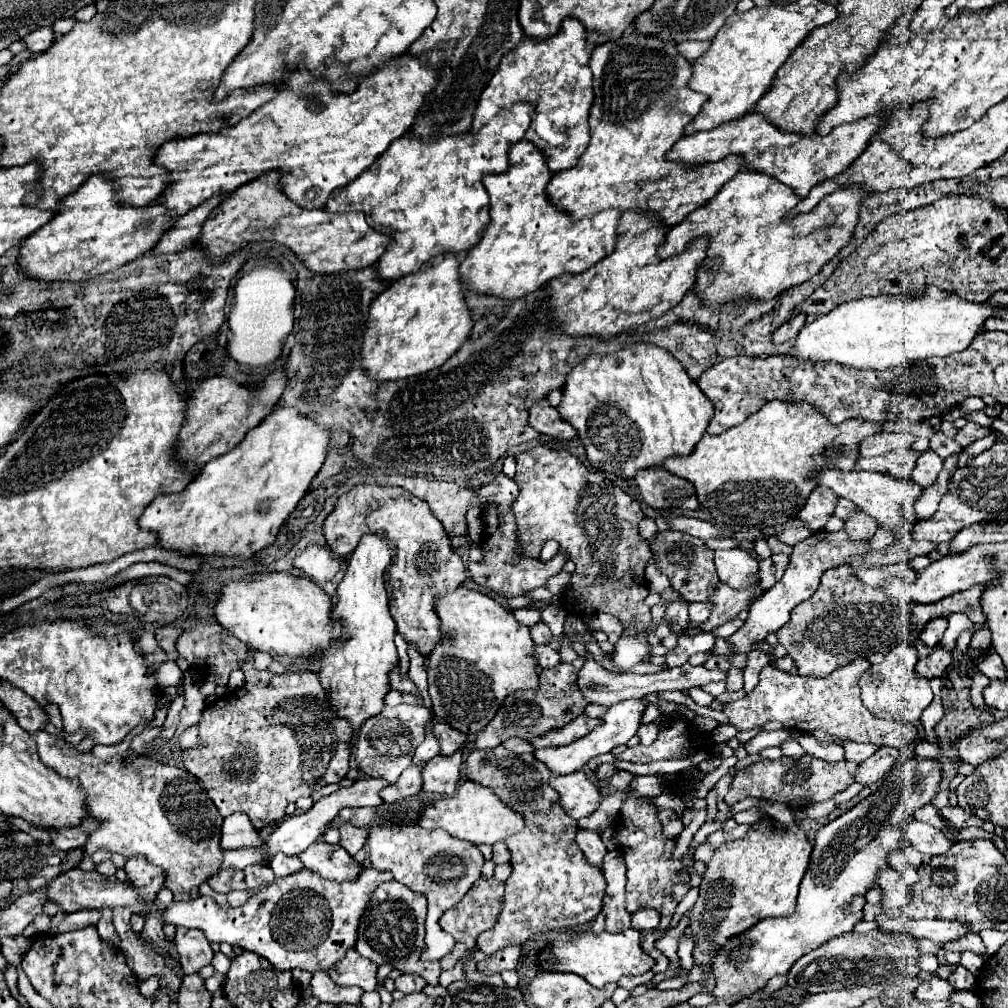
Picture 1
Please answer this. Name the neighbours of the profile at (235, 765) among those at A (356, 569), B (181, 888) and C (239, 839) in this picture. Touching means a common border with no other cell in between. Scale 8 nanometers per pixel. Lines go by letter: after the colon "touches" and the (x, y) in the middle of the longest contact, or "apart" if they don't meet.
A: touches (330, 707)
B: touches (204, 788)
C: touches (246, 816)

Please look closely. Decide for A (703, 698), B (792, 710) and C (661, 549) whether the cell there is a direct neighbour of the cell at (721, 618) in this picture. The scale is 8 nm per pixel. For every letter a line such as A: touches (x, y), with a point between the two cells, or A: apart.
A: apart
B: apart
C: touches (713, 590)

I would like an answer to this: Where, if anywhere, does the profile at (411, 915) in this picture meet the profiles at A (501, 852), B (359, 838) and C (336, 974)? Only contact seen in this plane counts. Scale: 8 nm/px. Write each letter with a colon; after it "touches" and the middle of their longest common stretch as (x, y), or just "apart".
A: apart
B: apart
C: touches (365, 956)

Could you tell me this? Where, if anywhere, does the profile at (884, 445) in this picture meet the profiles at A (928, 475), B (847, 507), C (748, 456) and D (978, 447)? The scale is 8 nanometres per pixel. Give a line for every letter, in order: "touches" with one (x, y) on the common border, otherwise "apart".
A: apart
B: apart
C: touches (864, 439)
D: apart

